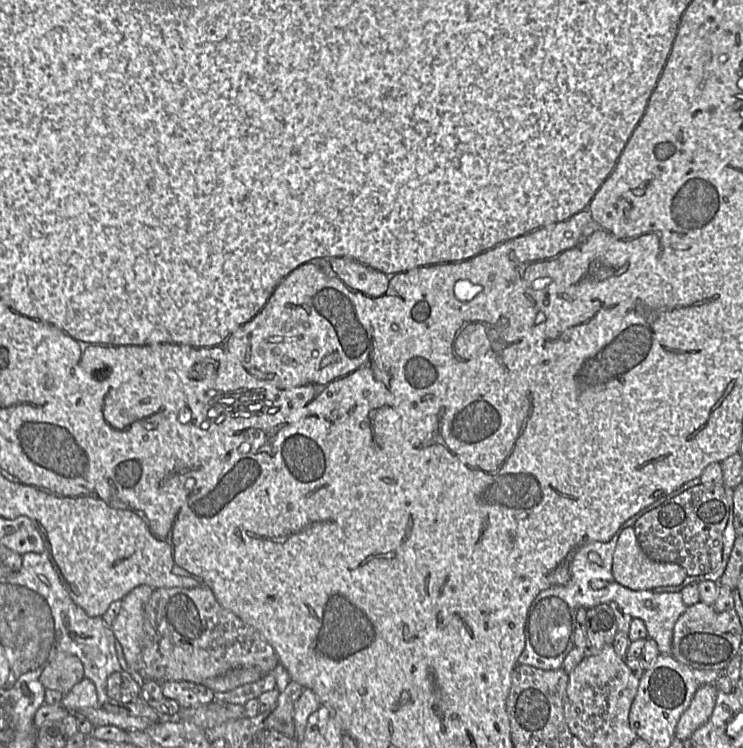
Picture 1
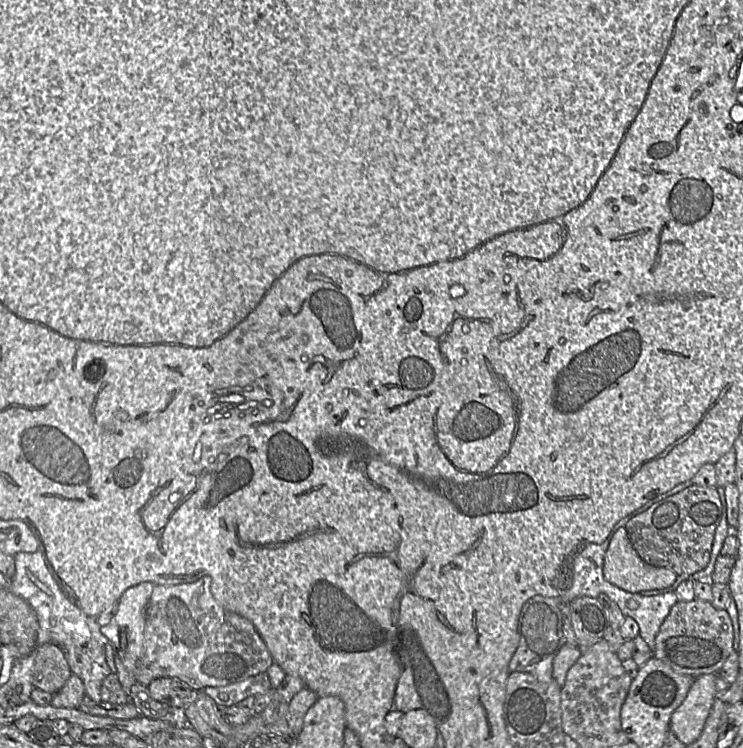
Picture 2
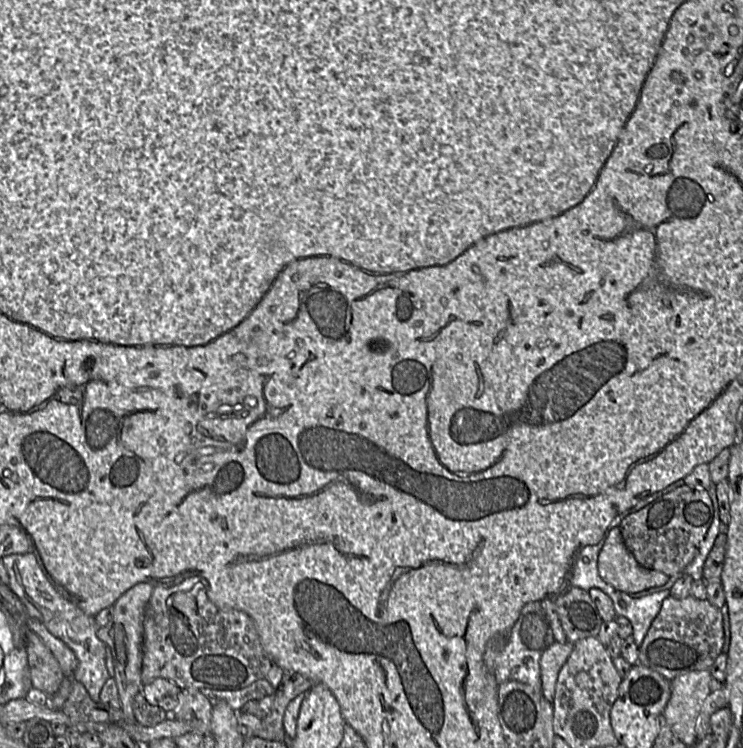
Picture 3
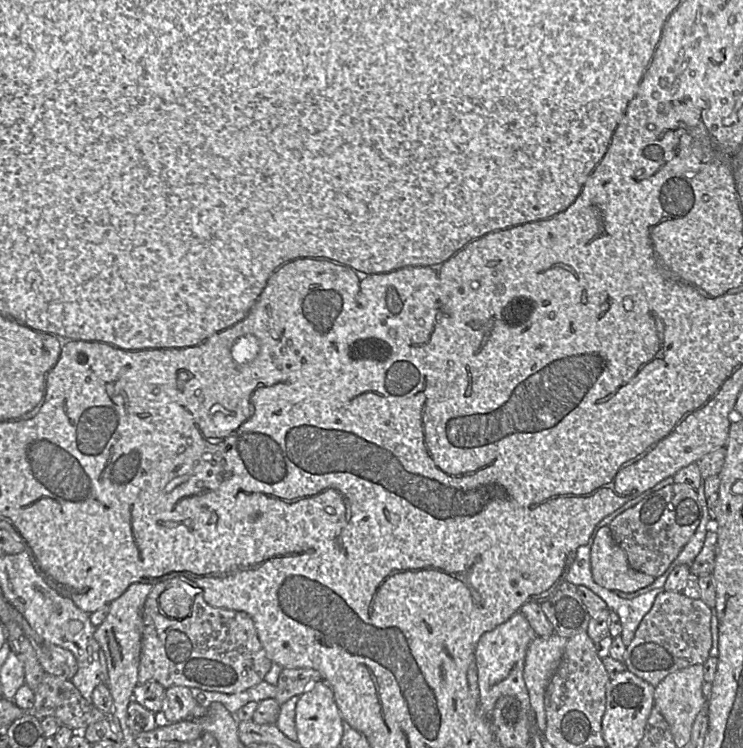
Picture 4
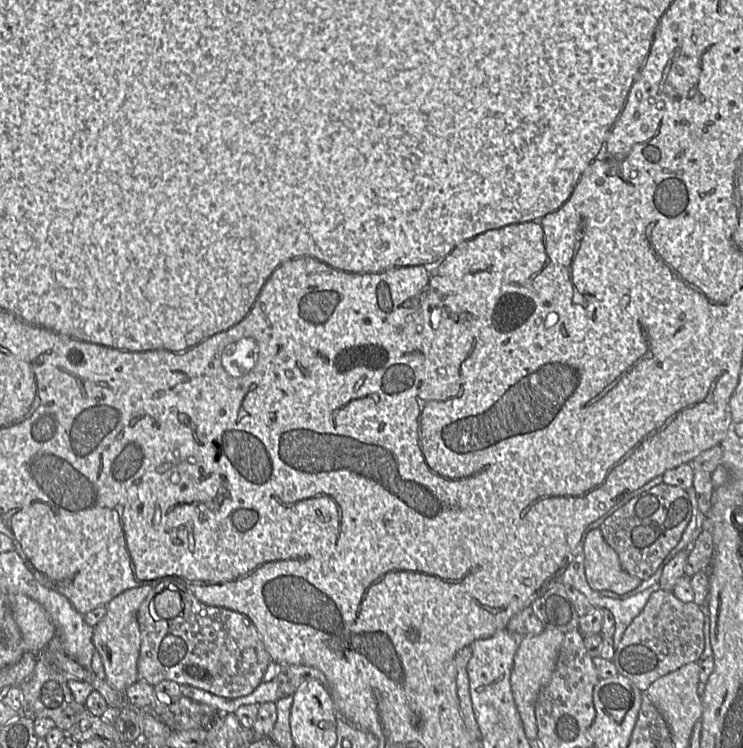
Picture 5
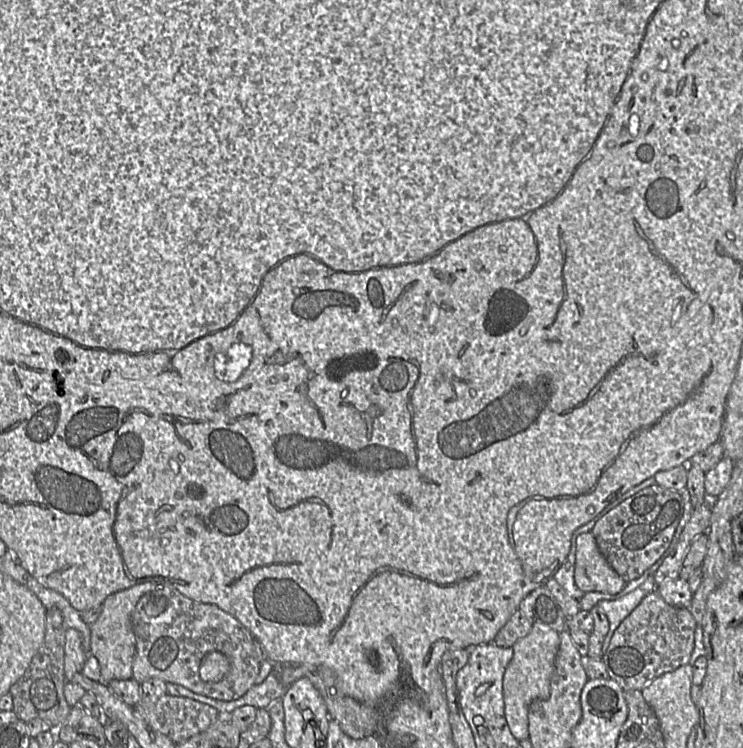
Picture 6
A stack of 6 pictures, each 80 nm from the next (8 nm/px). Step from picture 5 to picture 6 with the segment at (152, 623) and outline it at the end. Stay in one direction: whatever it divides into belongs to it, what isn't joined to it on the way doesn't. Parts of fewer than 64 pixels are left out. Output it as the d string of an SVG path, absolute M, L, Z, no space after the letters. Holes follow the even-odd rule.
M158 585L156 589L139 599L133 611L132 627L136 639L132 678L139 683L158 678L166 683L182 685L200 695L221 701L232 701L243 696L255 685L261 662L265 659L259 642L237 619L216 605L192 600L168 585ZM212 651L223 653L229 659L230 669L222 680L205 682L199 676L199 667L203 657Z

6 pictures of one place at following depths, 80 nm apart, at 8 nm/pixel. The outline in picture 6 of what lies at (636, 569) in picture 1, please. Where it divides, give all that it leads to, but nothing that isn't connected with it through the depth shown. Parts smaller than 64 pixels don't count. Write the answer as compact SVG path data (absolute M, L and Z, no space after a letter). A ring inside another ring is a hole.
M591 531L576 540L574 581L584 593L619 593L627 584L600 552Z

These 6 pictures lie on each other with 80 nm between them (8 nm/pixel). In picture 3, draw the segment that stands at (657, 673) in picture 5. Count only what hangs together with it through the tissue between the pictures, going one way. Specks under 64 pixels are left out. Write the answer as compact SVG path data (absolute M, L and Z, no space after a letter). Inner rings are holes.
M670 595L664 599L658 615L653 620L641 645L639 645L636 665L658 672L668 680L695 670L709 670L723 650L725 642L723 614L707 599L699 600L693 596L678 599Z

